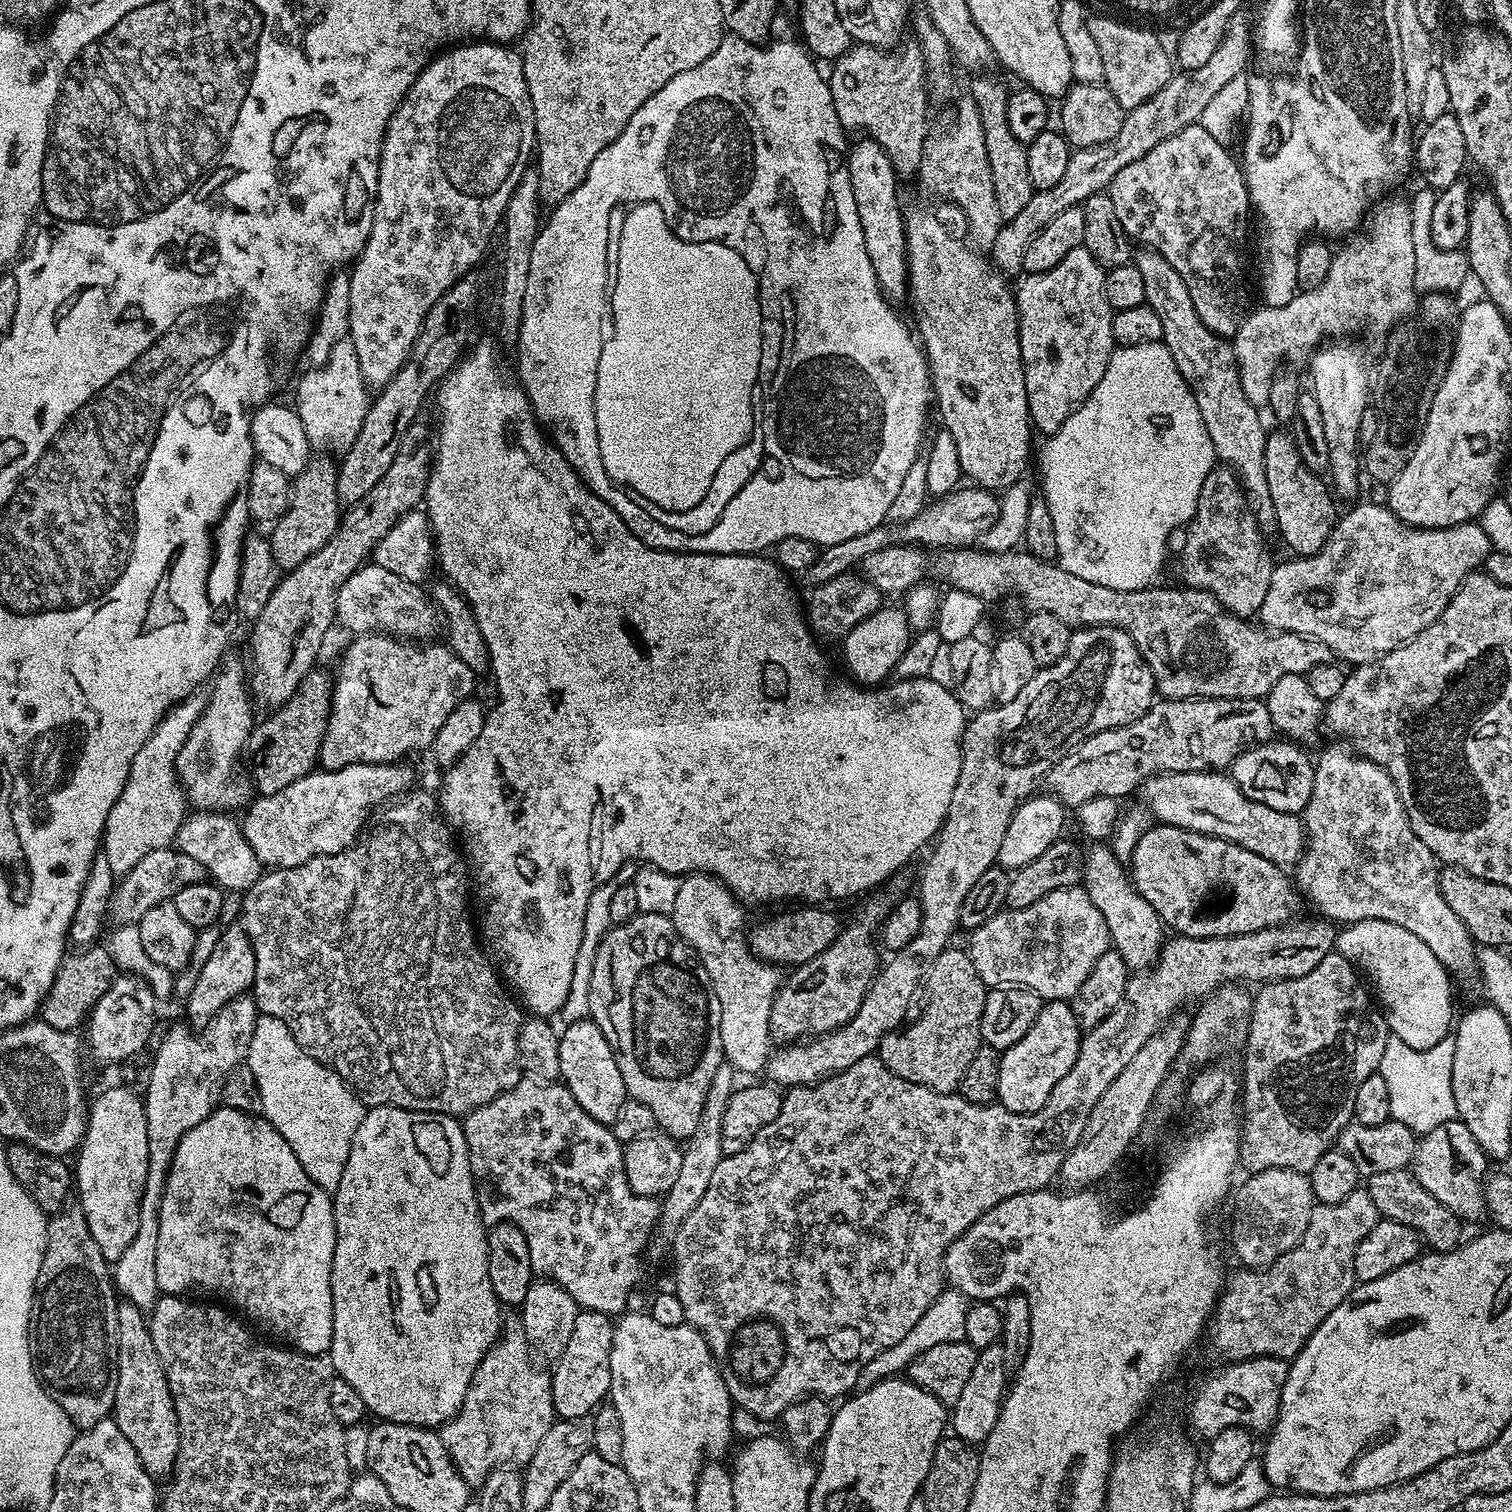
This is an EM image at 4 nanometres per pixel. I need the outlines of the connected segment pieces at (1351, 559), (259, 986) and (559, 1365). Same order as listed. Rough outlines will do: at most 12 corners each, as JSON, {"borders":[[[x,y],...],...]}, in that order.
{"borders":[[[1383,503],[1270,574],[1258,620],[1370,664],[1433,624],[1492,543]],[[398,822],[265,871],[250,995],[365,1105],[520,1083],[522,1008]],[[577,1311],[551,1369],[561,1421],[595,1413],[612,1390],[614,1320]]]}

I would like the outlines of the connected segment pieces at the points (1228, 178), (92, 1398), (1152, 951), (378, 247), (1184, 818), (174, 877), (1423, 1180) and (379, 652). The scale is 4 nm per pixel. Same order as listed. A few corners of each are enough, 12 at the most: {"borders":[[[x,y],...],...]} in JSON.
{"borders":[[[1200,123],[1122,166],[1129,238],[1166,258],[1198,318],[1250,312],[1244,169]],[[79,1206],[47,1221],[26,1317],[77,1429],[113,1415],[110,1264]],[[1107,843],[1082,860],[1082,887],[1130,970],[1151,969],[1166,925]],[[519,51],[437,55],[388,119],[348,332],[408,360],[529,171]],[[1161,772],[1144,800],[1161,824],[1281,866],[1306,847],[1299,815],[1254,802],[1231,775]],[[169,846],[119,877],[108,916],[136,924],[206,869]],[[1457,1118],[1417,1139],[1410,1171],[1468,1222],[1489,1157]],[[357,635],[329,772],[431,749],[477,673],[443,643]]]}

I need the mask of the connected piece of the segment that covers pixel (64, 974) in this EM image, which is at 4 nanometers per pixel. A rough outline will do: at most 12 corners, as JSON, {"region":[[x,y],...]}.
{"region":[[107,947],[61,960],[38,1013],[79,1029],[118,975]]}

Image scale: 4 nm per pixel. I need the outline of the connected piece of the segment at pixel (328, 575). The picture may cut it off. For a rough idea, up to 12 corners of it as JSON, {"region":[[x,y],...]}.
{"region":[[430,428],[279,577],[252,628],[250,691],[275,710],[313,671],[336,592],[423,501]]}

